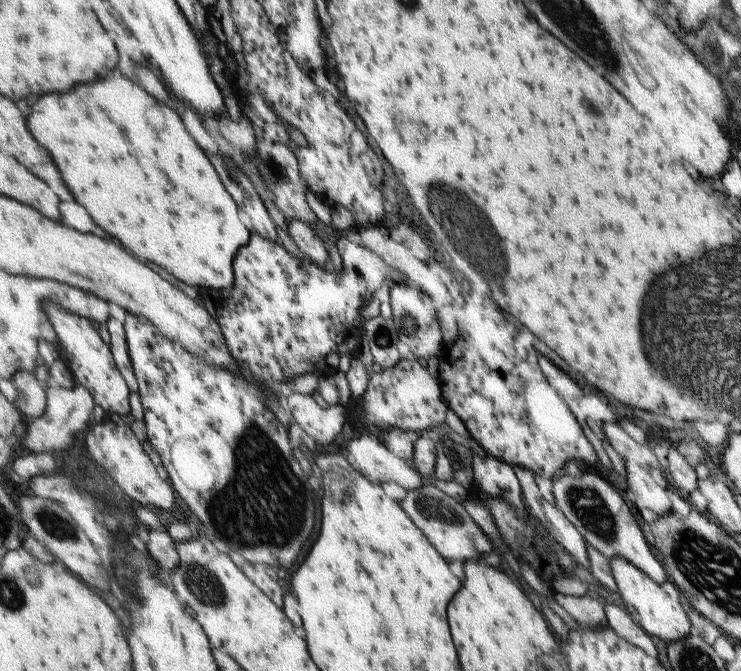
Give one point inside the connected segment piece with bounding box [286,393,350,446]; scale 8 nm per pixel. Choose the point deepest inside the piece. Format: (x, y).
(324, 425)

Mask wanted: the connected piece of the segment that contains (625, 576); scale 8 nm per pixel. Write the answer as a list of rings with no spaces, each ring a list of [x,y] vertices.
[[[616,556],[611,561],[611,571],[617,584],[618,594],[622,598],[632,618],[650,636],[658,636],[666,643],[686,638],[693,630],[690,614],[684,611],[680,602],[680,592],[672,580],[666,579],[662,584],[652,580],[651,576],[636,568],[635,564],[625,558]]]

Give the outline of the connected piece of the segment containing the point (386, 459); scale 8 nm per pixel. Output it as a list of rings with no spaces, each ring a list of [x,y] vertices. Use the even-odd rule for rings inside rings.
[[[362,432],[361,436],[359,438],[356,438],[354,440],[352,440],[348,446],[345,445],[345,440],[344,440],[344,445],[343,445],[343,450],[344,452],[346,452],[345,455],[348,455],[348,460],[352,461],[352,464],[356,465],[356,468],[360,469],[360,472],[363,472],[364,474],[368,475],[369,477],[371,477],[372,480],[378,480],[378,482],[397,482],[400,486],[403,486],[407,491],[409,491],[410,489],[417,489],[418,487],[422,486],[422,484],[424,483],[424,478],[423,476],[413,467],[413,464],[410,462],[406,462],[405,460],[402,460],[401,458],[398,458],[398,456],[396,456],[395,454],[392,454],[392,452],[390,452],[388,449],[385,448],[384,445],[381,444],[381,442],[374,436],[368,434],[368,432]]]

